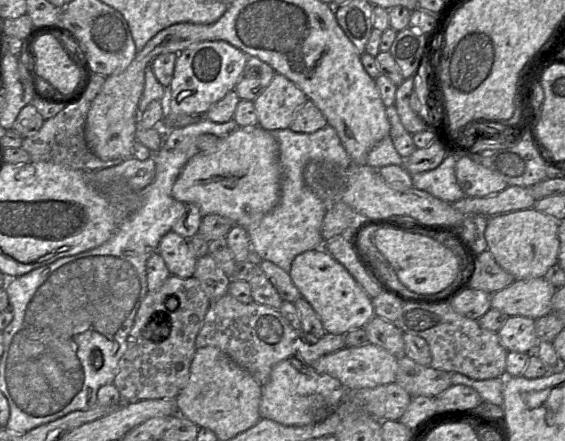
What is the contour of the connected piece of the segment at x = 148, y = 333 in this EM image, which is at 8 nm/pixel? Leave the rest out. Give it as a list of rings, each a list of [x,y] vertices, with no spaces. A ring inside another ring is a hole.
[[[170,275],[156,290],[149,291],[135,316],[127,337],[127,349],[119,360],[113,384],[121,400],[135,403],[141,400],[175,398],[185,387],[195,346],[210,299],[194,276],[180,278]]]

